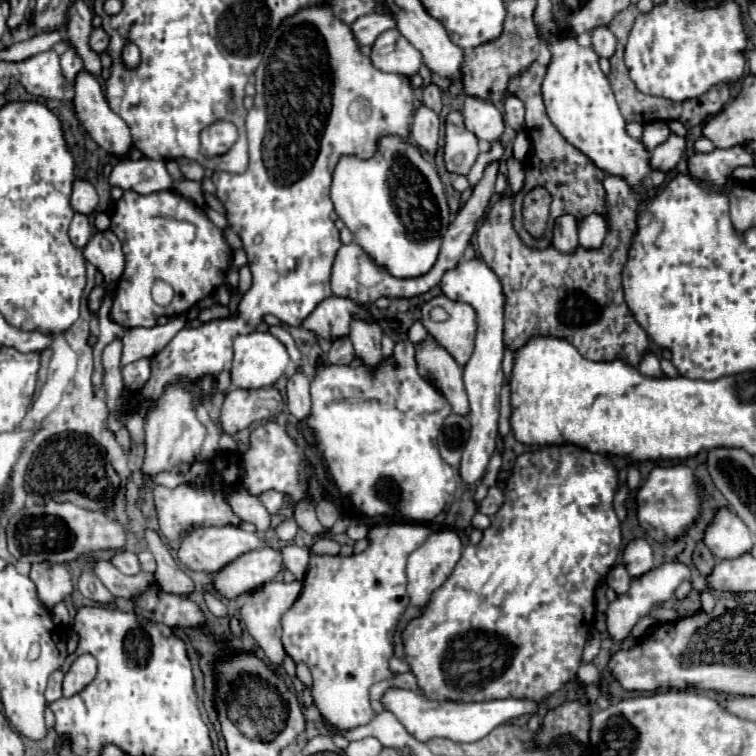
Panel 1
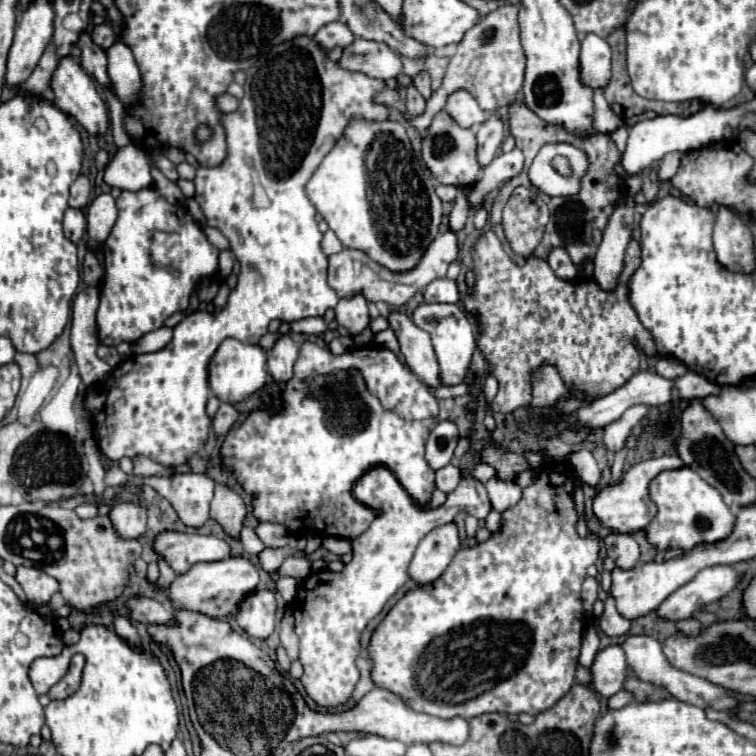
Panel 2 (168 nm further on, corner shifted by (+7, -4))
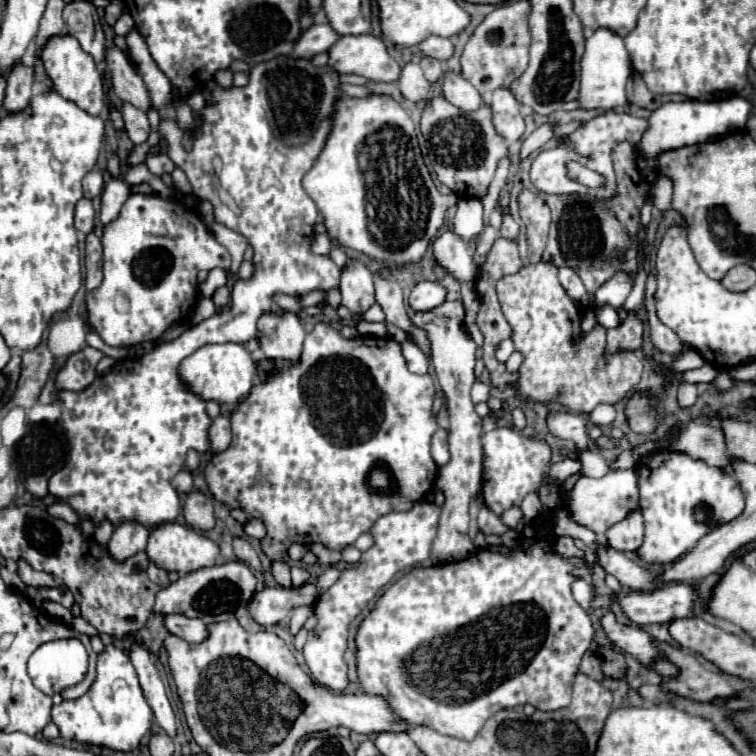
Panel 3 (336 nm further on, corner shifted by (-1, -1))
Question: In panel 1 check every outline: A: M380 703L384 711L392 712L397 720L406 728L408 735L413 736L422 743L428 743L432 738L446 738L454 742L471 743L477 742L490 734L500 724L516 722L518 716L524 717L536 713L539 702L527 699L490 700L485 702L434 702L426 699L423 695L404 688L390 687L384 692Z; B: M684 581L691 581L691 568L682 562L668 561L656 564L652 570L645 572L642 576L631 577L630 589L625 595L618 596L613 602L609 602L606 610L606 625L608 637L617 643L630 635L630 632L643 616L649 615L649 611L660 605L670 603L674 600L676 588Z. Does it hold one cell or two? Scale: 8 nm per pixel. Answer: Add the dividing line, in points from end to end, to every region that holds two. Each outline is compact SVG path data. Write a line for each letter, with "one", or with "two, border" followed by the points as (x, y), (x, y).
A: one
B: one

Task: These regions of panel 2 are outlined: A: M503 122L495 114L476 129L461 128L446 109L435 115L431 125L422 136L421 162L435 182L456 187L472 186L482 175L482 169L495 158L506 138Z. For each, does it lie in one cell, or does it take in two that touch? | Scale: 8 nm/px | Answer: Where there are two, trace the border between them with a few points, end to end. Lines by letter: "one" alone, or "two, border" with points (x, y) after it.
A: two, border (475, 130), (476, 160), (482, 168)

